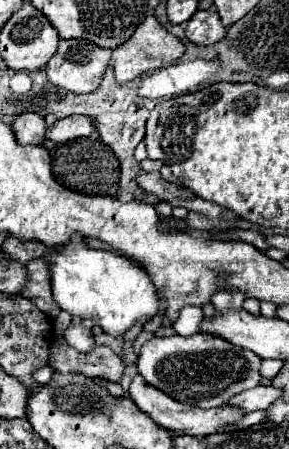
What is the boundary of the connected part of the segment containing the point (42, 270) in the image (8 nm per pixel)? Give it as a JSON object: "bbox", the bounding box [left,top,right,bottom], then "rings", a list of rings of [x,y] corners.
{"bbox":[21,259,61,319],"rings":[[[35,259],[27,263],[29,269],[29,277],[31,283],[21,291],[23,297],[31,299],[47,317],[55,319],[61,309],[53,299],[53,291],[51,291],[51,263],[47,263],[45,259]]]}

